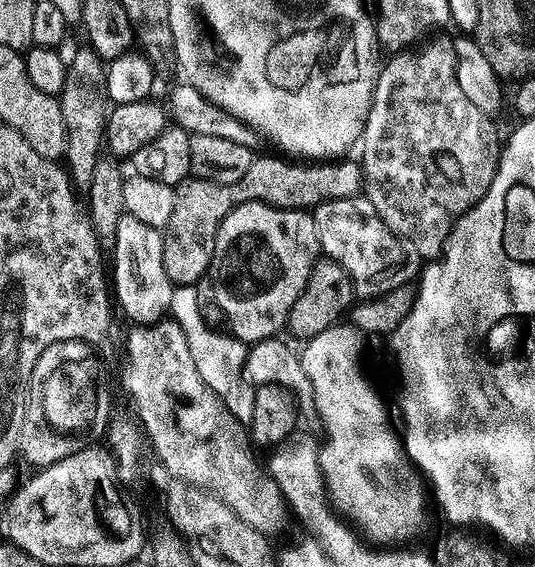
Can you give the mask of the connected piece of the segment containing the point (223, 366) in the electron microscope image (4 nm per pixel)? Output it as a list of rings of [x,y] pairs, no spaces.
[[[179,285],[174,288],[169,315],[183,331],[191,350],[191,359],[194,360],[203,383],[224,403],[233,417],[244,425],[250,424],[255,389],[243,374],[248,346],[236,337],[230,337],[206,324],[198,305],[197,290],[194,286]]]

